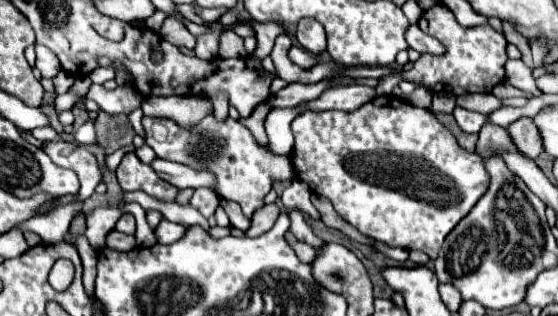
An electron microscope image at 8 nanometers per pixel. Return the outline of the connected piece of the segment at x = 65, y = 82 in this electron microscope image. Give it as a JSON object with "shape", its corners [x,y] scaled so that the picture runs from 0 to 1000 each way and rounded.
{"shape":[[[108,222],[102,241],[95,247],[100,301],[104,304],[116,297],[133,263],[133,253],[134,241],[124,234],[122,228],[116,228],[115,222]]]}

